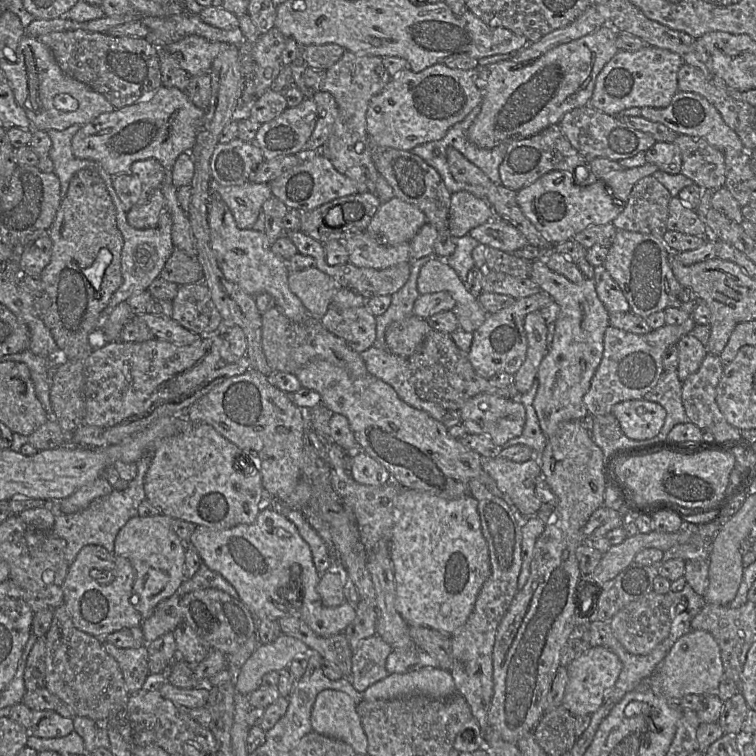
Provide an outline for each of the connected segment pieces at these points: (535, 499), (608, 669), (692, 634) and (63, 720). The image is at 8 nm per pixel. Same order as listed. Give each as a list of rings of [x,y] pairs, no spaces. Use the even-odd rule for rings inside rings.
[[[495,457],[484,459],[482,468],[523,517],[536,515],[543,503],[536,494],[536,482],[542,476],[538,459],[517,463]]]
[[[603,646],[587,647],[567,667],[568,682],[563,705],[573,716],[592,715],[603,703],[605,694],[615,685],[622,670],[622,662],[616,654]]]
[[[691,630],[681,636],[669,649],[654,672],[644,679],[646,685],[667,700],[688,695],[717,695],[721,678],[725,675],[721,652],[713,636],[704,630]]]
[[[32,711],[30,734],[40,738],[58,738],[74,731],[73,718],[63,717],[55,711]]]

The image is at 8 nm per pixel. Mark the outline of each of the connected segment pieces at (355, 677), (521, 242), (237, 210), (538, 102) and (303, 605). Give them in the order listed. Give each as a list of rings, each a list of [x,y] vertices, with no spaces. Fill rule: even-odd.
[[[373,635],[358,643],[352,656],[350,681],[363,693],[372,684],[386,678],[386,660],[393,648],[380,636]]]
[[[493,217],[487,222],[471,229],[468,235],[479,243],[507,253],[530,245],[522,233],[514,226],[497,217]]]
[[[212,181],[212,191],[228,206],[240,229],[252,229],[262,212],[262,205],[272,197],[269,183],[250,181],[234,186],[220,186]]]
[[[607,24],[591,34],[549,50],[530,63],[521,64],[507,60],[479,67],[477,85],[482,90],[482,102],[478,116],[468,129],[469,140],[480,148],[492,149],[501,143],[527,138],[551,125],[558,125],[564,114],[588,105],[597,76],[619,51],[616,46],[618,33],[620,32]]]
[[[272,508],[260,510],[256,520],[251,524],[240,524],[228,529],[213,529],[198,525],[189,544],[195,548],[203,564],[220,573],[236,589],[238,598],[252,615],[270,619],[297,617],[315,633],[324,637],[343,633],[355,619],[356,606],[348,601],[337,606],[323,604],[317,592],[321,574],[315,568],[309,545],[300,536],[295,524]]]

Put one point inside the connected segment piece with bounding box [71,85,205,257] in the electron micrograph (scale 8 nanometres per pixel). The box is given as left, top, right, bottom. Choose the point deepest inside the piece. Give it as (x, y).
(162, 125)

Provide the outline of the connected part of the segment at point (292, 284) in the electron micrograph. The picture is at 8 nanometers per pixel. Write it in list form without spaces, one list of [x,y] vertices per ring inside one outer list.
[[[316,266],[291,271],[288,275],[288,285],[311,315],[318,319],[327,312],[335,295],[341,289],[332,277]]]

